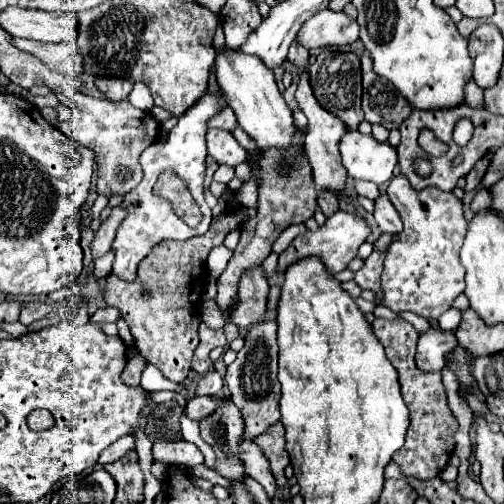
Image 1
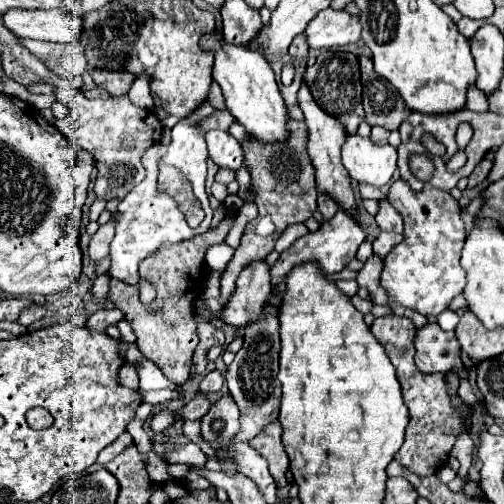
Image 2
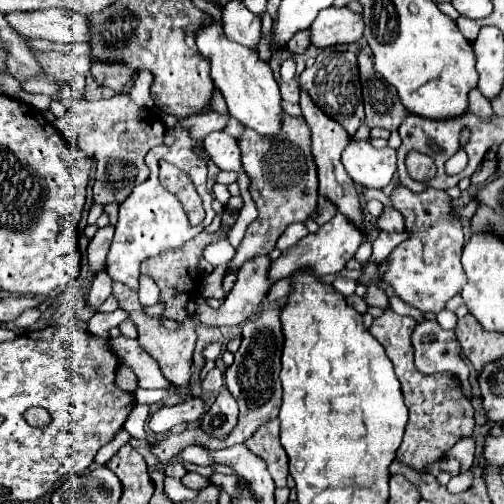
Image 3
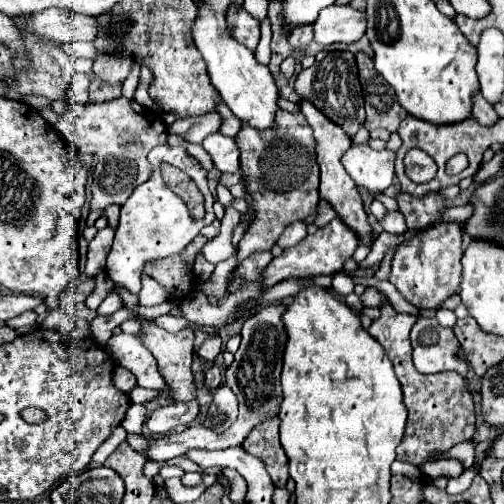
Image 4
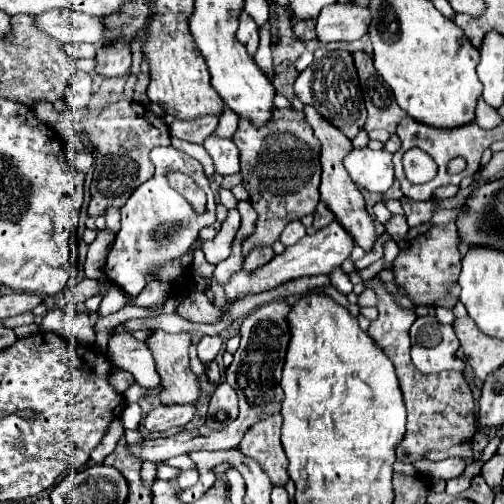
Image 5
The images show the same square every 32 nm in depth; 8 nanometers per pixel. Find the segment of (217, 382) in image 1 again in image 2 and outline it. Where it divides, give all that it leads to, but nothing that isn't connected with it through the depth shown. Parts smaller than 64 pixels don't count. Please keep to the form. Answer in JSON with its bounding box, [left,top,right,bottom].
[200,370,224,394]

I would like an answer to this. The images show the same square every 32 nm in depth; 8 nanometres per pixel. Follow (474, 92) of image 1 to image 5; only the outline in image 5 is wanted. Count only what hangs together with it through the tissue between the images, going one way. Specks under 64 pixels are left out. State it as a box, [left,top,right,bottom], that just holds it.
[476,98,502,129]

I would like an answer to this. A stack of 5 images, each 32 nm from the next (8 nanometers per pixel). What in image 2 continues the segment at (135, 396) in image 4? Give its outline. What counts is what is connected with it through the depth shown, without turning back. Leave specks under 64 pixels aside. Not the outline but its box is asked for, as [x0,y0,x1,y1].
[140,389,184,404]

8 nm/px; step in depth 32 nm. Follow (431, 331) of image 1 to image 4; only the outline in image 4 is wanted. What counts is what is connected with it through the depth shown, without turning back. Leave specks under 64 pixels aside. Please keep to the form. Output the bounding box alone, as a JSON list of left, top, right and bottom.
[410,316,468,378]

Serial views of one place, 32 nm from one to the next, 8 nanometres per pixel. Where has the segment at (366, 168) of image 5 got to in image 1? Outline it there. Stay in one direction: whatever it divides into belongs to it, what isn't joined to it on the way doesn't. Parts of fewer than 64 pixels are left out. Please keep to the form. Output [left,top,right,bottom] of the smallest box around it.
[340,130,396,186]

